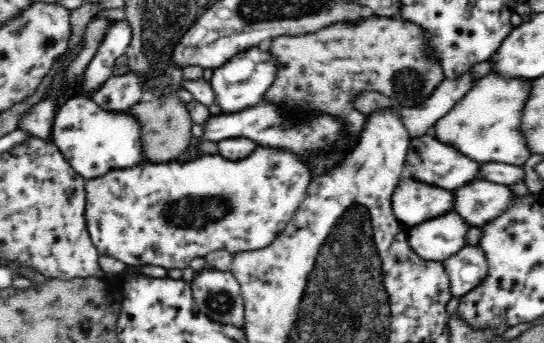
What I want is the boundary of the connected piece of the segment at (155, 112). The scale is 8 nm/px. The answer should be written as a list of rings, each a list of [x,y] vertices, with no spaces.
[[[170,94],[159,98],[145,98],[131,106],[129,112],[132,112],[141,121],[143,149],[145,149],[145,158],[149,163],[169,163],[186,156],[190,150],[191,138],[193,138],[191,128],[194,122],[189,114],[188,104],[183,102],[179,96]]]

